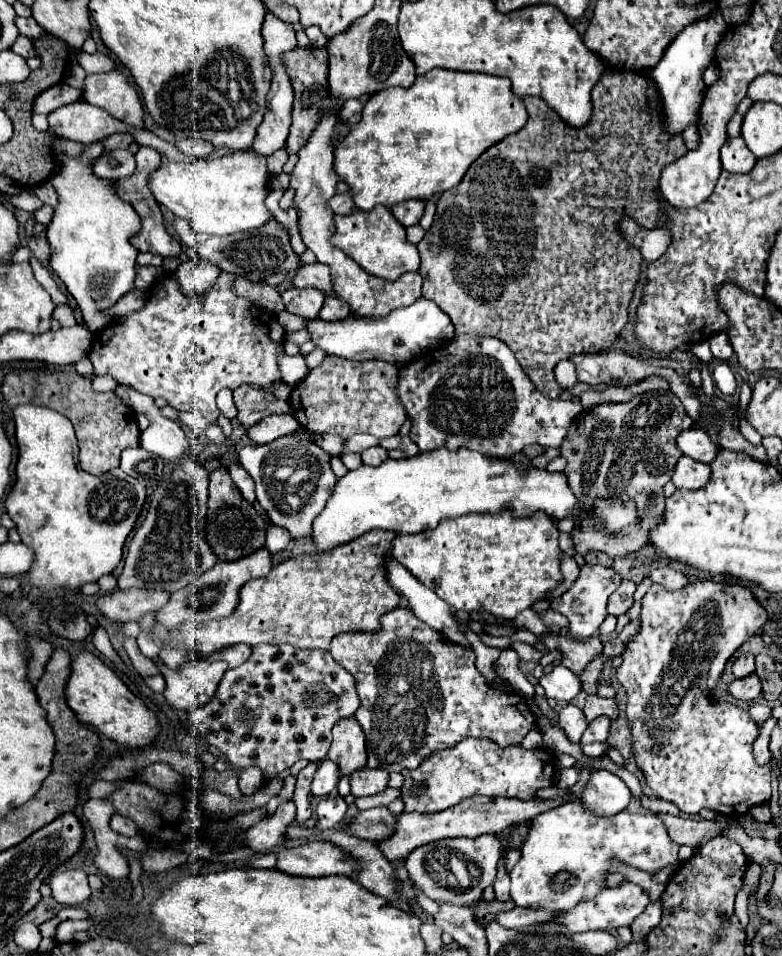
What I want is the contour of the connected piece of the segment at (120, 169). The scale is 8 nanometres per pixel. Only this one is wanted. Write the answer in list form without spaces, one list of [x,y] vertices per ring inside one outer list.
[[[127,149],[109,151],[95,163],[93,171],[103,179],[123,179],[135,171],[135,157]]]

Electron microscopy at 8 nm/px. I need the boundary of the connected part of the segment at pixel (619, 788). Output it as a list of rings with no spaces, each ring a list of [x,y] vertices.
[[[599,769],[589,777],[581,801],[583,805],[587,805],[587,809],[591,809],[591,813],[615,815],[627,809],[631,801],[631,791],[617,775]]]

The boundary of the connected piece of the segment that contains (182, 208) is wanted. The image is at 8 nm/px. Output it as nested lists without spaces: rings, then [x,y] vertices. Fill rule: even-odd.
[[[237,151],[233,155],[225,155],[219,159],[195,159],[191,163],[167,163],[165,167],[159,167],[151,179],[149,189],[157,203],[165,205],[169,211],[173,211],[177,217],[183,217],[189,221],[191,229],[197,233],[207,235],[233,235],[239,231],[259,229],[263,227],[273,215],[265,207],[265,197],[271,191],[271,173],[267,171],[265,157],[255,155],[253,151]]]

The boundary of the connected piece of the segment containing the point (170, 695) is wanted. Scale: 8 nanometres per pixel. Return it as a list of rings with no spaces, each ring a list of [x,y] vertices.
[[[163,661],[155,663],[159,673],[165,677],[165,699],[167,705],[175,709],[195,709],[205,705],[215,695],[215,687],[219,685],[219,677],[227,671],[223,661],[187,661],[179,669],[169,669]]]

